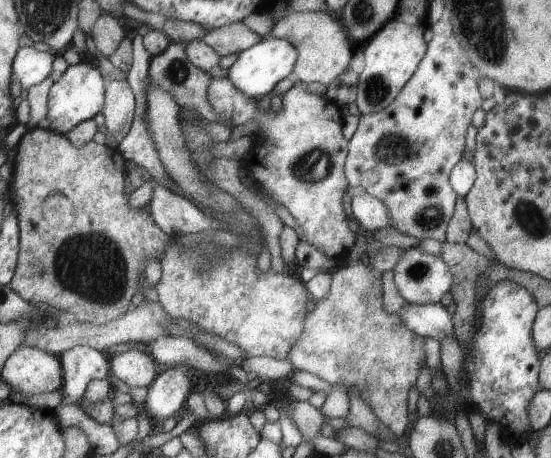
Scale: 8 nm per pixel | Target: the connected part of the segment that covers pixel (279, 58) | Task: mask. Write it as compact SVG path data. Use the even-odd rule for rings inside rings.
M268 36L238 54L238 59L228 70L228 79L235 83L236 88L245 96L259 100L260 96L272 92L280 80L292 76L298 58L299 51L291 42Z

